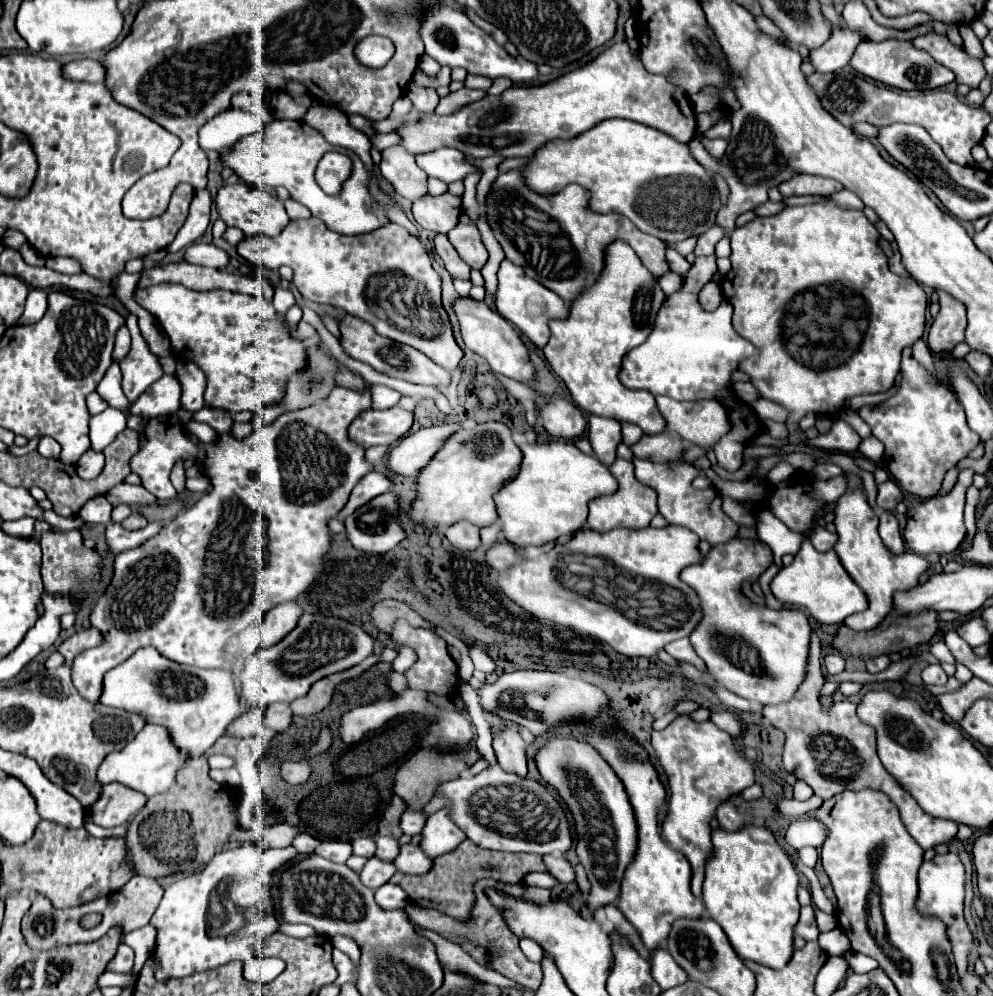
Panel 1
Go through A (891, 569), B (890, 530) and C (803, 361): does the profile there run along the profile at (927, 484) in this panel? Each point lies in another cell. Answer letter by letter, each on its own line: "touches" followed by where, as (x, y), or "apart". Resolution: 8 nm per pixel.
A: apart
B: apart
C: touches (901, 356)

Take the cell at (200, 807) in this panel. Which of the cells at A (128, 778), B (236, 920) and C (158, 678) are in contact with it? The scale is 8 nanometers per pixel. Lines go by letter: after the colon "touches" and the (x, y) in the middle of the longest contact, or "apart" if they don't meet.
A: touches (170, 784)
B: touches (209, 861)
C: touches (195, 759)

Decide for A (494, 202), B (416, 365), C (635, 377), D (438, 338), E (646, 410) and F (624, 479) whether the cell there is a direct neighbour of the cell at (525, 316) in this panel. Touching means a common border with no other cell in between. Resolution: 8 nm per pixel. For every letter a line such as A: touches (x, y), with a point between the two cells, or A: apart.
A: touches (537, 281)
B: apart
C: apart
D: apart
E: touches (550, 328)
F: apart

